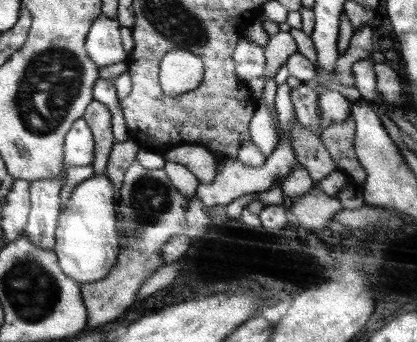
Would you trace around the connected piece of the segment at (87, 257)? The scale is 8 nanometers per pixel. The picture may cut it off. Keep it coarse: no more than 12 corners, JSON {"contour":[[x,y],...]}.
{"contour":[[106,172],[63,204],[54,253],[78,283],[107,276],[120,251]]}

